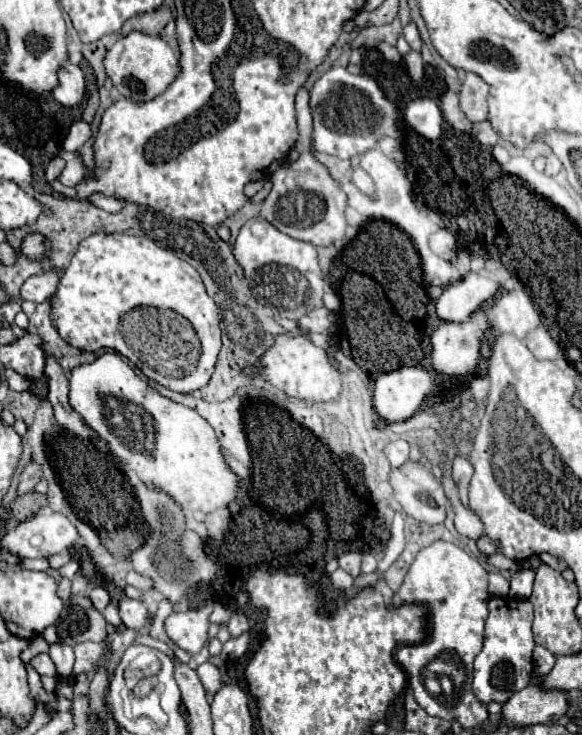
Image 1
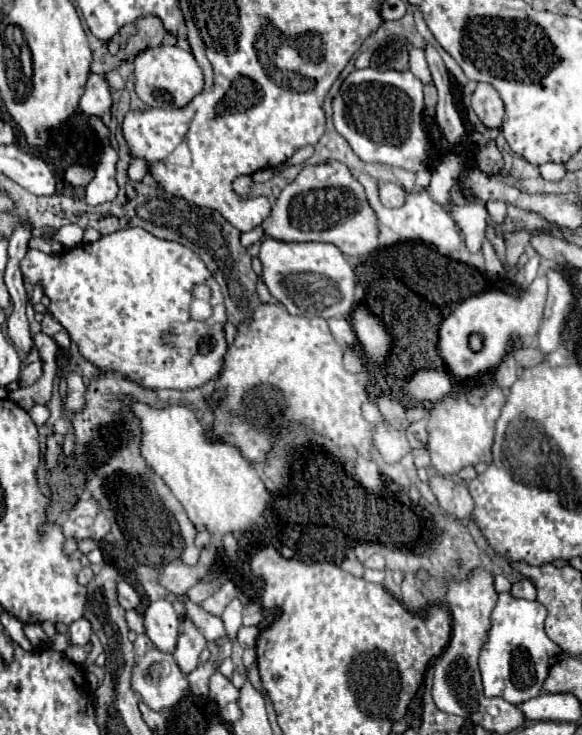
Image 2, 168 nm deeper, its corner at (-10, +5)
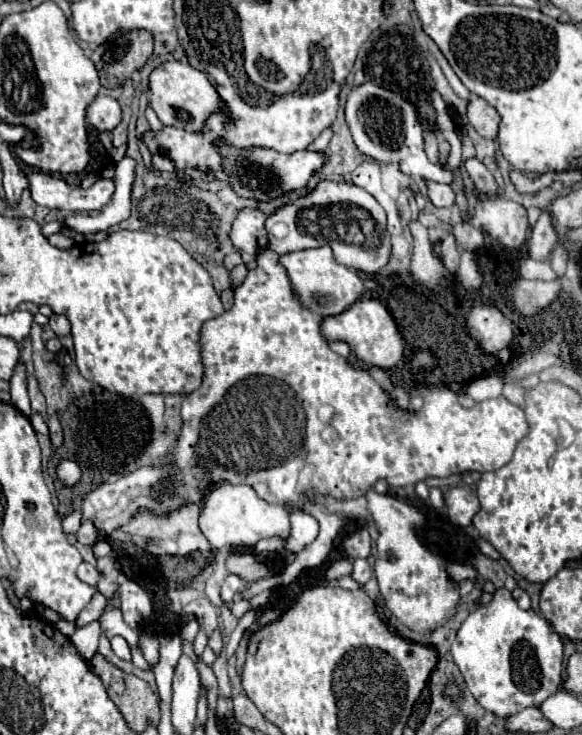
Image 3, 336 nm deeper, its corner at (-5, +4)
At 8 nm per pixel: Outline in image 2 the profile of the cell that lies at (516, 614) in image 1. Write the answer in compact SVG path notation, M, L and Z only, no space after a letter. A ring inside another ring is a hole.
M502 592L492 612L492 628L488 642L480 652L480 672L486 696L504 698L510 704L520 704L542 694L542 682L548 676L562 650L544 632L546 608L536 600L520 600L510 592Z

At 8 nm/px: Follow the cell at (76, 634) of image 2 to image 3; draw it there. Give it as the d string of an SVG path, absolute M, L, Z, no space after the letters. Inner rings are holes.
M95 591L95 595L93 595L91 601L87 603L87 607L79 613L79 617L77 617L77 627L83 627L85 623L91 623L91 621L99 619L99 617L103 615L105 607L107 607L107 597L105 597L103 593Z

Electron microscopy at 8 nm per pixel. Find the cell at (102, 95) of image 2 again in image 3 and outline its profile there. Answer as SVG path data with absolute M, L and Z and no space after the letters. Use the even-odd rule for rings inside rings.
M99 95L87 109L87 119L97 131L113 131L121 123L121 107L115 99Z

